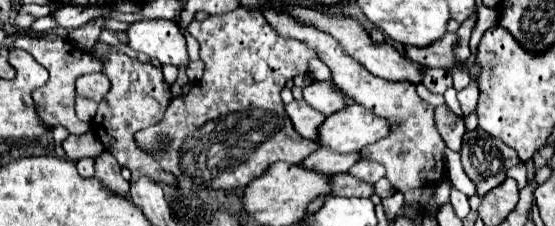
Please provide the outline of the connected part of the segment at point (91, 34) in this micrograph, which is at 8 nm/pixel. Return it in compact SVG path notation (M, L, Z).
M87 24L83 28L77 28L73 32L69 32L69 40L75 44L75 46L83 46L83 48L91 48L95 38L101 34L101 28L99 24Z

